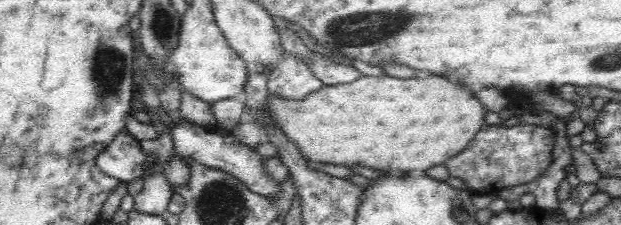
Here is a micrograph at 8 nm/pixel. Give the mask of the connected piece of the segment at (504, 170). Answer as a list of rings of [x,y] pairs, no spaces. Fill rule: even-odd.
[[[518,123],[514,126],[484,124],[459,154],[447,162],[450,176],[461,179],[474,194],[497,194],[501,189],[527,184],[543,174],[552,161],[555,135],[547,126]]]

